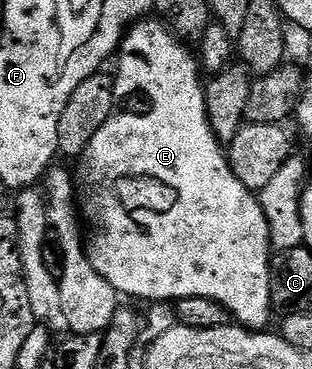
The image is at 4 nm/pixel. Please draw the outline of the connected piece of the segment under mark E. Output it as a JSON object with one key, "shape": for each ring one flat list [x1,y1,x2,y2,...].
{"shape":[[143,19,127,32,120,46,120,56,117,58,116,77,126,77,126,81,114,82,114,89,146,89,150,97,154,97,154,105,158,105,158,113,154,117,110,117,100,131,92,139,92,143,87,147,77,162,76,169,76,189,79,194,90,197,90,201,98,209,103,209,102,213,102,233,89,234,88,252,92,267,112,287,118,290,119,294,130,297,143,297,146,303,177,303,186,297,199,297,200,299,212,299,219,301,223,307,229,311,231,318,244,329,262,331,267,328,272,314,270,304,270,263,272,260,272,242,270,240,270,228,268,219,262,210,261,200,256,196,255,190,244,187,240,179,230,166,230,159,223,142,218,140,218,136,212,131,208,111,206,109,206,91,204,88,204,77,200,72,200,61,185,49,183,42,161,20,150,21]]}

